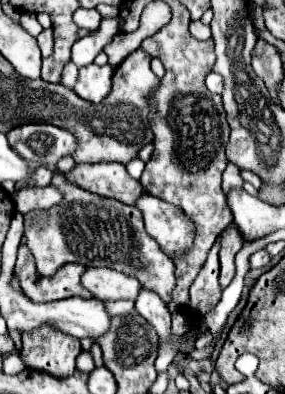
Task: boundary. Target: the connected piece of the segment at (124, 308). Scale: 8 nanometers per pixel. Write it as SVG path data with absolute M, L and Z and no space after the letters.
M120 300L120 302L104 302L106 306L106 312L112 316L116 314L128 314L128 312L134 312L134 302L128 302L128 300Z

